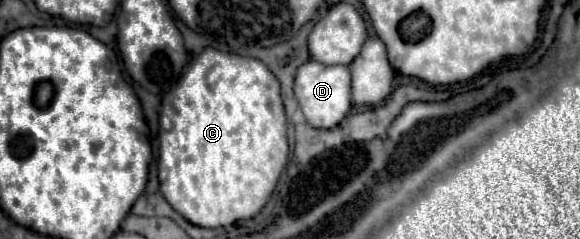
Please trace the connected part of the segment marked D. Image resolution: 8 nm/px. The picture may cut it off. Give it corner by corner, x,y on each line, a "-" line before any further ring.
310,59
296,73
294,95
306,121
312,127
318,127
318,129
336,127
344,119
344,115
350,111
350,71
346,65
328,67

